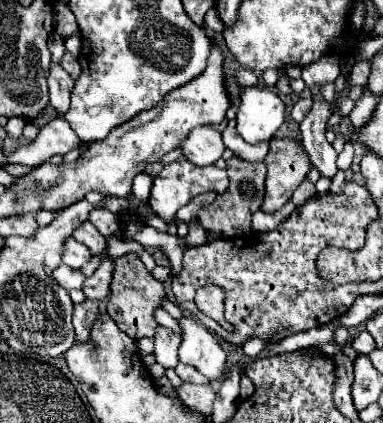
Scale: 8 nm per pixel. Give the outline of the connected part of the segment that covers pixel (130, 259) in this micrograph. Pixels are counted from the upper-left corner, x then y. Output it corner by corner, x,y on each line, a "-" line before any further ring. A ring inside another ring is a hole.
125,253
115,259
115,271
111,281
111,295
107,299
107,315
117,323
117,327
127,333
131,339
141,337
153,337
159,323
155,321
155,311
163,307
165,301
165,287
161,281
157,281
151,271
143,265
139,255

